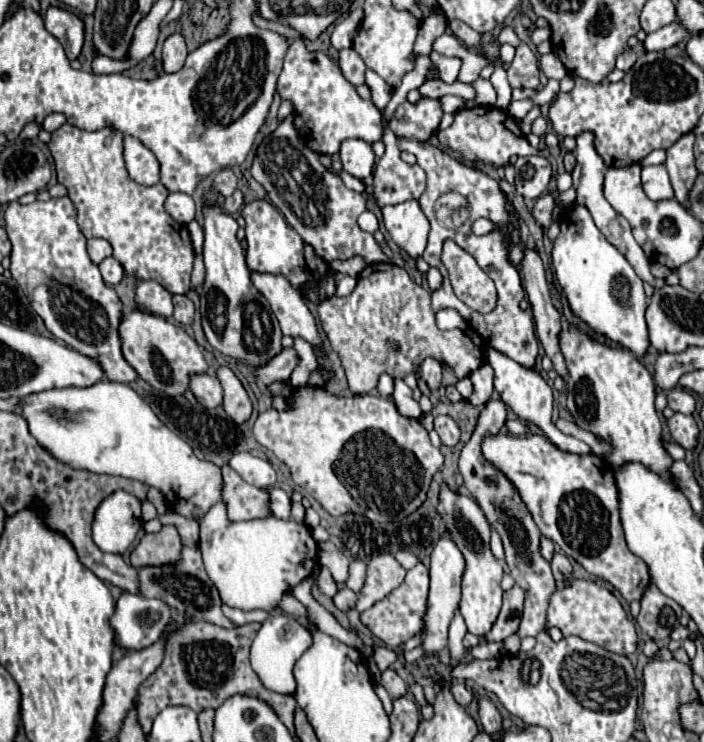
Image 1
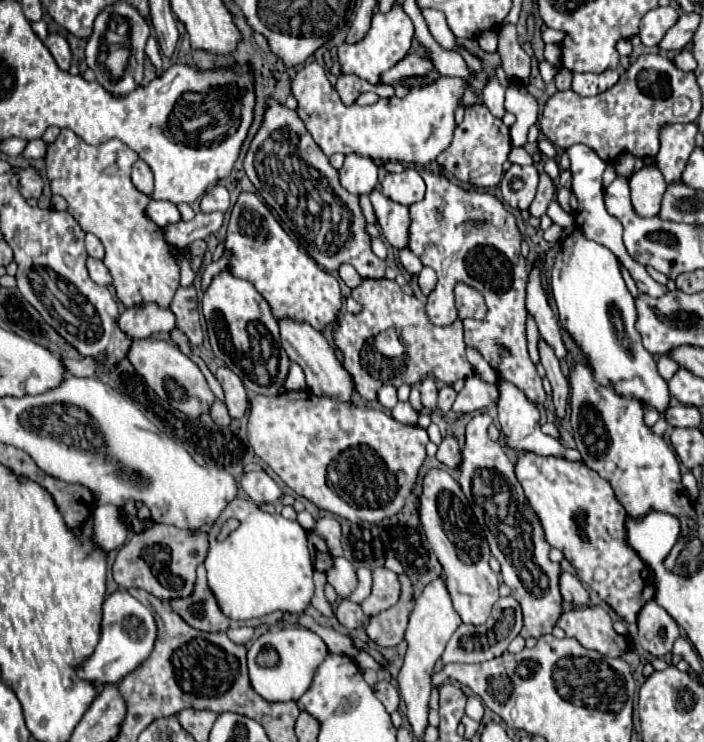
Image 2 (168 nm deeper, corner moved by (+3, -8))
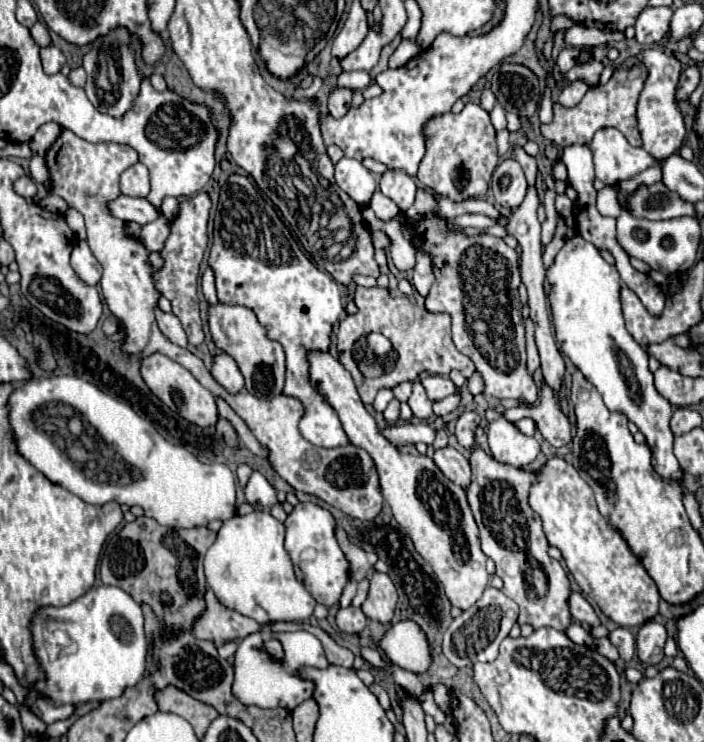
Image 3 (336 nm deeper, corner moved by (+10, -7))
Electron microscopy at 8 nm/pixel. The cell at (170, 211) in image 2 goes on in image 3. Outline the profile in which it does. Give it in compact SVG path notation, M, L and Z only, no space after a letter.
M117 196L107 204L109 212L123 220L123 222L137 222L137 224L147 224L153 222L159 216L159 210L153 208L145 198L131 198L131 196Z

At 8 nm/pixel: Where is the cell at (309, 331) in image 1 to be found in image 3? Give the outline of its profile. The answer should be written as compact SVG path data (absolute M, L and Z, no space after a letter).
M309 352L309 362L311 380L319 384L319 392L337 410L351 444L363 448L373 458L379 474L381 494L391 506L393 518L413 540L415 550L421 554L421 558L431 564L451 604L461 610L473 606L487 588L489 574L485 570L487 556L479 548L479 530L473 512L467 504L465 490L445 478L429 456L413 456L407 452L399 452L381 434L377 420L365 410L351 374L337 358L333 358L329 352Z

